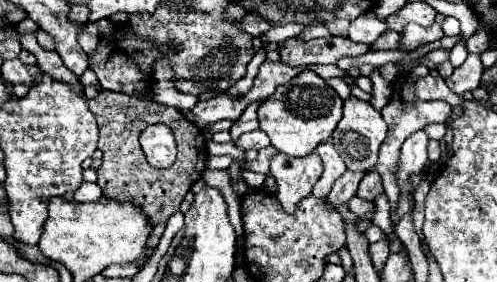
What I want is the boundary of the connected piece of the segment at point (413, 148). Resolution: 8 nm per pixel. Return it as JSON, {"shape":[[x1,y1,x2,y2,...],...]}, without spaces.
{"shape":[[423,130,413,132,401,148,401,158,399,158,399,184,401,184,401,198,399,198,399,208,397,214,393,216,393,224,397,224,401,220,403,214,409,212,409,186,407,186,407,178,411,174,417,174,425,162,427,162,427,144,429,144,429,136]]}

